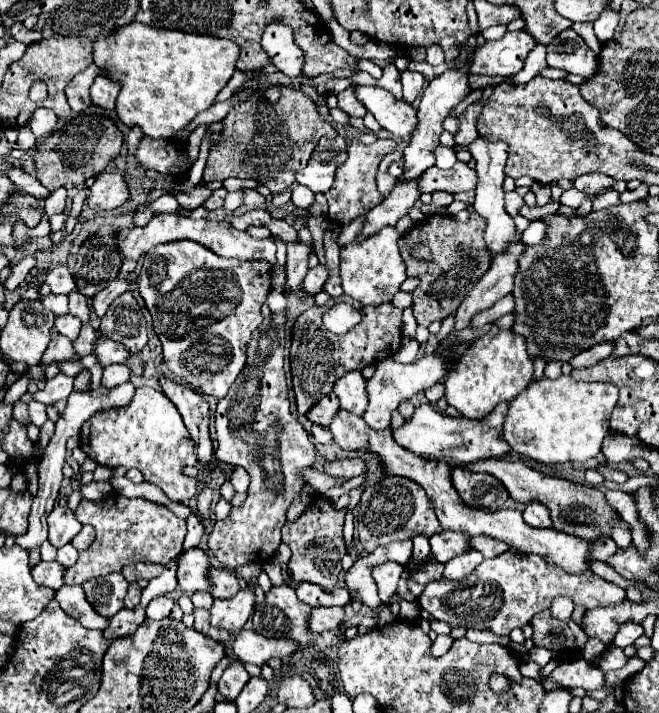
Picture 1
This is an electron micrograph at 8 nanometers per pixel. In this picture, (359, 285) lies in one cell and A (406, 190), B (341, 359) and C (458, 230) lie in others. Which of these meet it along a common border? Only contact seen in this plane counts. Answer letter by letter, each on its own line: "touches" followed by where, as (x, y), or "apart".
A: touches (375, 232)
B: touches (375, 305)
C: touches (401, 256)

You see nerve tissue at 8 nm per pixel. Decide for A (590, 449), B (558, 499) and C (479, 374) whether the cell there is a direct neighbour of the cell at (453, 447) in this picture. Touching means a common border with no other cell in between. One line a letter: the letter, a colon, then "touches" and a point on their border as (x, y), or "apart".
A: touches (502, 430)
B: touches (484, 458)
C: touches (486, 415)

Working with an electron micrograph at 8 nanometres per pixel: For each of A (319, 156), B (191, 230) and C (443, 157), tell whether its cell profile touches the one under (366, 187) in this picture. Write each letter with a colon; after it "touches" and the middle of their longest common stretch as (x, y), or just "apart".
A: touches (336, 171)
B: apart
C: apart

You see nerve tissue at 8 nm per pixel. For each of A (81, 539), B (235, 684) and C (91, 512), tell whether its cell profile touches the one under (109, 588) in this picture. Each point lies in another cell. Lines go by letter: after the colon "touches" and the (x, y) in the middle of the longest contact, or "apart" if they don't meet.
A: apart
B: apart
C: touches (100, 576)

